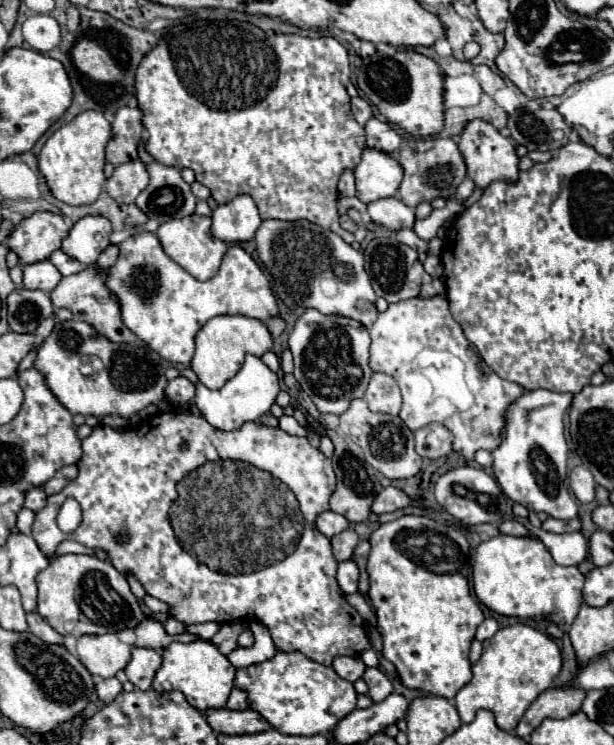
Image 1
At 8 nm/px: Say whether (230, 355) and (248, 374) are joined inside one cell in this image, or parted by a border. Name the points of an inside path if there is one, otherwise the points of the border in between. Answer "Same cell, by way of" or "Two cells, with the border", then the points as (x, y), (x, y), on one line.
Two cells, with the border (198, 383), (207, 387), (207, 389), (221, 389), (241, 369), (248, 354), (261, 358)

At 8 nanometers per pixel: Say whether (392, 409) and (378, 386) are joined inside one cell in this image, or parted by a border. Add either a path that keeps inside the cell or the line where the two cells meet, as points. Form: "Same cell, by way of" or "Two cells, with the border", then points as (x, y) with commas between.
Same cell, by way of (382, 401)

